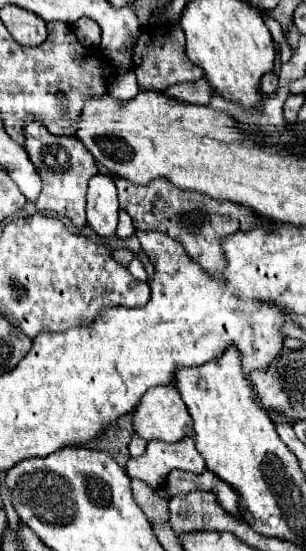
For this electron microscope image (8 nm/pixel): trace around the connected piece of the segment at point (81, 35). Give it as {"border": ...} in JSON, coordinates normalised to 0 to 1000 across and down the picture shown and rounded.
{"border":[[[271,31],[239,49],[245,49],[245,64],[252,64],[265,82],[278,82],[278,85],[317,85],[324,82],[330,60],[324,60],[324,49],[310,45],[310,38]]]}

